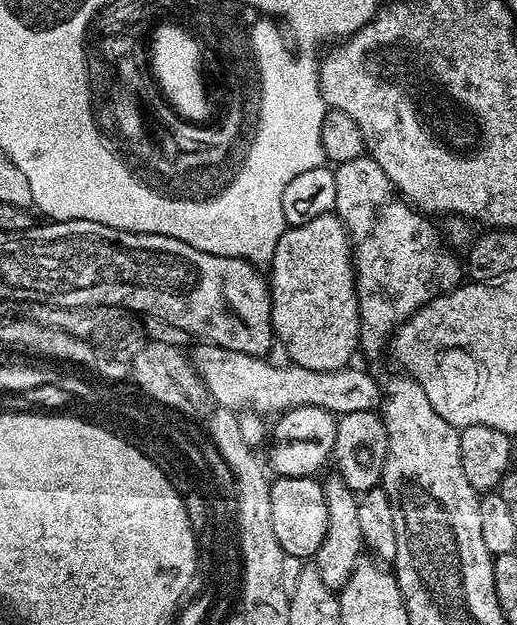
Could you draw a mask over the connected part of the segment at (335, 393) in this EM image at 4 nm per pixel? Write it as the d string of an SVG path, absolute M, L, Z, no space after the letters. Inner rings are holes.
M199 341L196 344L195 352L190 352L190 361L194 364L200 384L221 407L246 408L258 411L264 417L275 417L297 406L317 406L338 417L345 413L374 411L381 403L381 383L356 365L336 371L314 371L294 365L278 367L275 363L266 363L266 358L237 353L215 343Z

